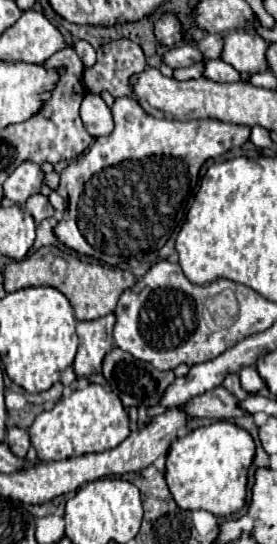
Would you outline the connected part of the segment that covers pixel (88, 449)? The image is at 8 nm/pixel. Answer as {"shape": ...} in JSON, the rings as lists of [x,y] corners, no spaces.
{"shape":[[[91,383],[85,389],[77,389],[69,397],[59,399],[53,409],[39,413],[29,427],[31,445],[37,449],[41,461],[65,461],[85,453],[101,453],[117,447],[129,437],[129,433],[129,415],[121,399],[97,383]]]}

